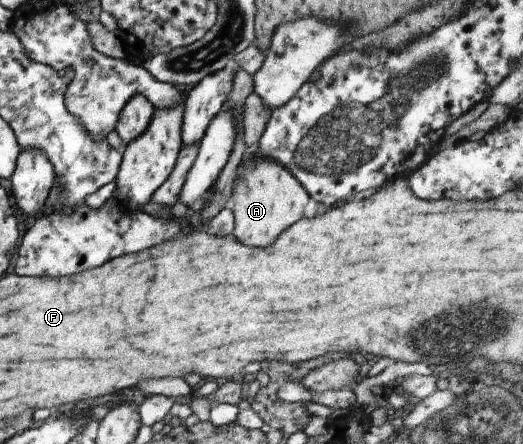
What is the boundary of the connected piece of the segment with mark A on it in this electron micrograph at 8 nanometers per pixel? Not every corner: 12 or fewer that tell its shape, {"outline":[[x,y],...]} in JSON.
{"outline":[[247,152],[229,206],[234,235],[273,243],[310,197],[281,163]]}

